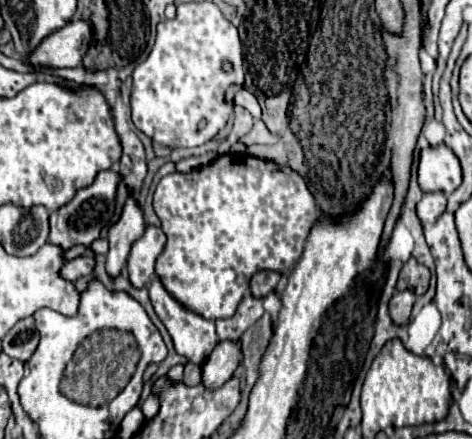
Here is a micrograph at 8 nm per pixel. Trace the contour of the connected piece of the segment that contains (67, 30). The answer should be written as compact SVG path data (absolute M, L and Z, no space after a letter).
M86 19L72 21L48 35L40 47L30 53L32 65L44 67L78 67L88 45L92 43L92 25Z

